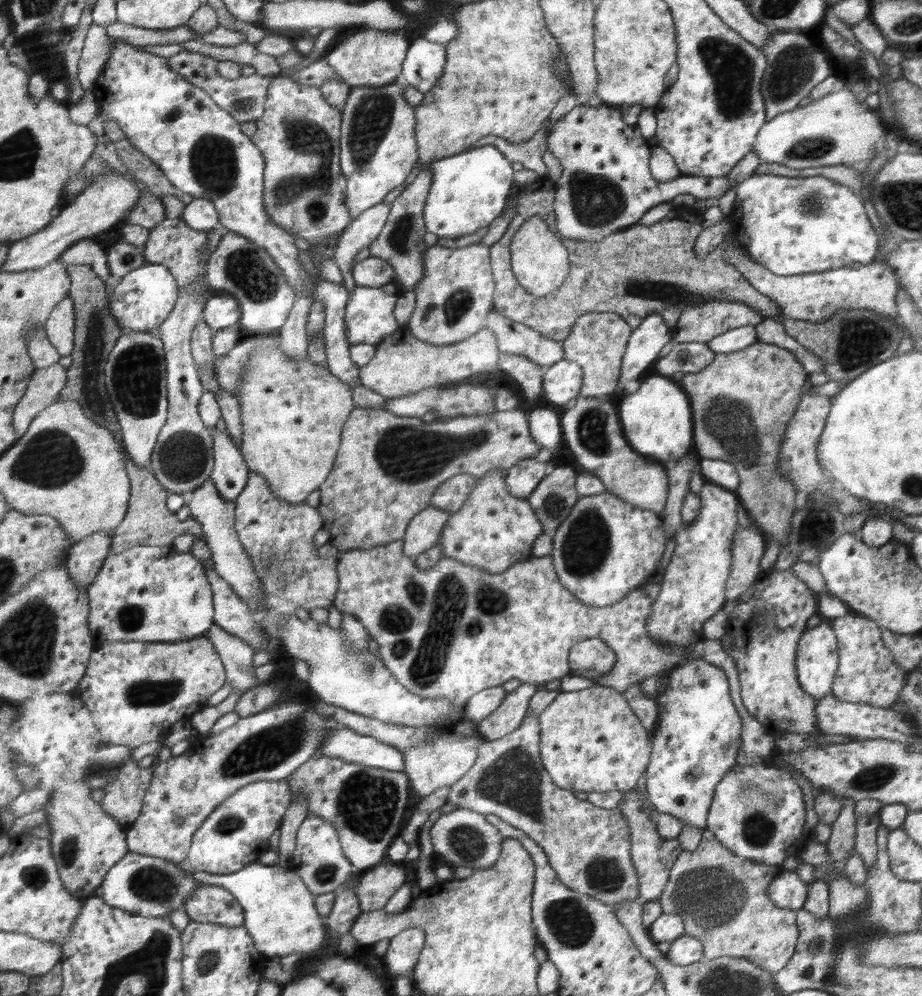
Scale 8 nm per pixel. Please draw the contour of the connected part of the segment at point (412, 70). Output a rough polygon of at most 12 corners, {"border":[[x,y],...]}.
{"border":[[411,39],[400,77],[426,94],[442,76],[445,45]]}

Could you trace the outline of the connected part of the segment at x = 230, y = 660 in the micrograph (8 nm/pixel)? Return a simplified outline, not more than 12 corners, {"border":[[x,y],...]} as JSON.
{"border":[[217,624],[206,632],[233,690],[260,685],[248,643]]}

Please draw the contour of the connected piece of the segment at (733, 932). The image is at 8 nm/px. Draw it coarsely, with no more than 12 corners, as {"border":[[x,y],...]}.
{"border":[[706,828],[658,899],[703,961],[792,958],[797,911],[767,893],[782,866]]}

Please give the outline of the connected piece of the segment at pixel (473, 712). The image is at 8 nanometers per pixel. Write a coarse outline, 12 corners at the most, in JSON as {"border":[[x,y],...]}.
{"border":[[502,685],[477,692],[462,719],[478,724],[501,706]]}

